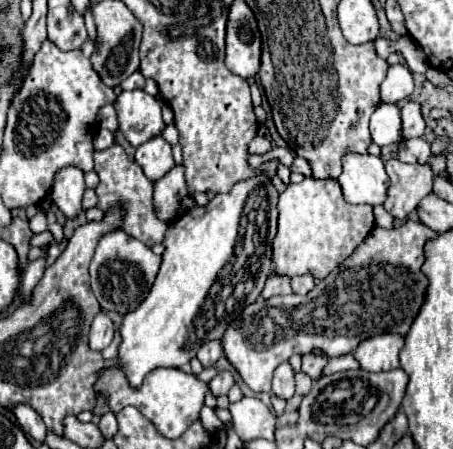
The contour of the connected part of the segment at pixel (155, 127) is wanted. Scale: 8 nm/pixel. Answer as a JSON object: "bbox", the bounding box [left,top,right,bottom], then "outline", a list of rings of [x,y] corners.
{"bbox":[116,91,166,147],"outline":[[[124,91],[116,99],[118,123],[122,135],[132,147],[140,147],[152,137],[160,137],[166,123],[162,121],[162,103],[146,91]]]}

